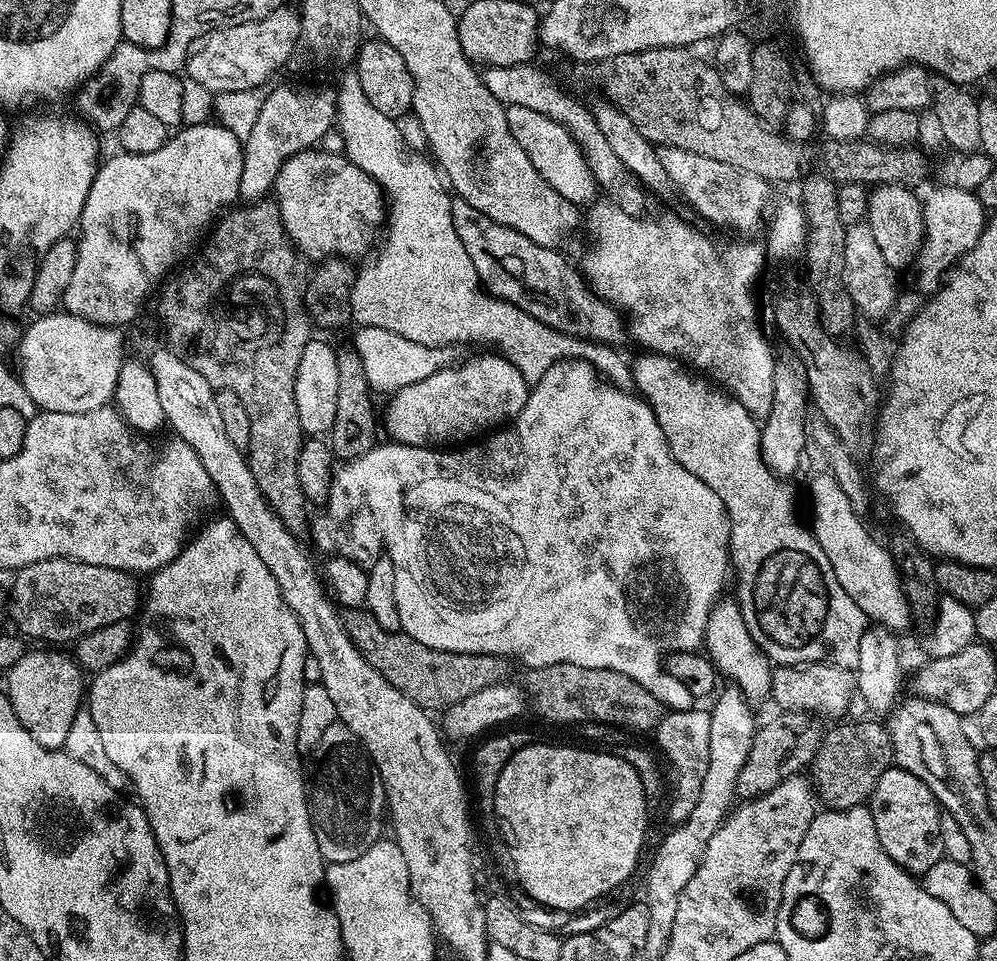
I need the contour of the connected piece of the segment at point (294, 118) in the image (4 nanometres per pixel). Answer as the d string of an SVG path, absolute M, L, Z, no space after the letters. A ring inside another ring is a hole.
M282 84L272 88L262 104L258 119L243 141L242 177L239 194L243 201L255 202L269 195L275 187L278 170L294 153L307 151L317 144L312 141L312 106L308 102L308 84Z

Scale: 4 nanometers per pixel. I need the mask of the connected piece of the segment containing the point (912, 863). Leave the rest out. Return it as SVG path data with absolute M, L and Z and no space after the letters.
M891 766L878 778L877 785L870 797L870 807L874 818L874 830L878 830L878 842L882 842L882 850L902 866L902 870L911 872L913 876L920 878L934 862L938 862L943 856L942 842L940 841L940 818L942 809L937 804L934 794L914 774L906 770Z

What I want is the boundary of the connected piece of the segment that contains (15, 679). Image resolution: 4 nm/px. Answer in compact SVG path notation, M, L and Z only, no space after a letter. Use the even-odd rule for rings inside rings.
M40 646L37 652L25 651L24 655L14 662L14 666L8 669L6 679L8 679L8 689L6 695L8 701L14 706L14 712L26 730L30 730L30 736L43 748L63 749L66 742L66 733L74 723L74 714L82 707L82 701L86 696L86 676L79 664L71 655L63 656L63 651L49 650Z

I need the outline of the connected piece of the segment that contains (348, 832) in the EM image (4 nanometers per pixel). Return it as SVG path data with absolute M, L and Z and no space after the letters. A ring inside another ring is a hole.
M331 724L312 745L312 757L306 760L306 791L314 838L328 864L350 862L381 839L380 827L386 824L382 778L362 742L344 724Z

